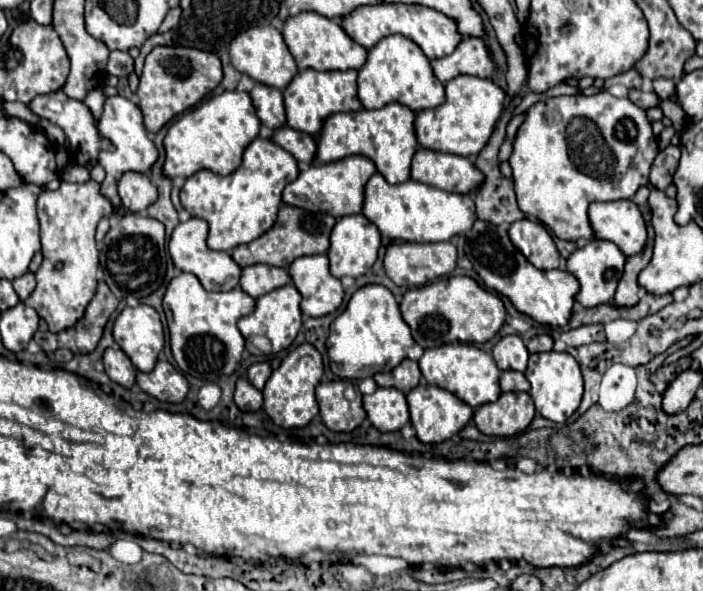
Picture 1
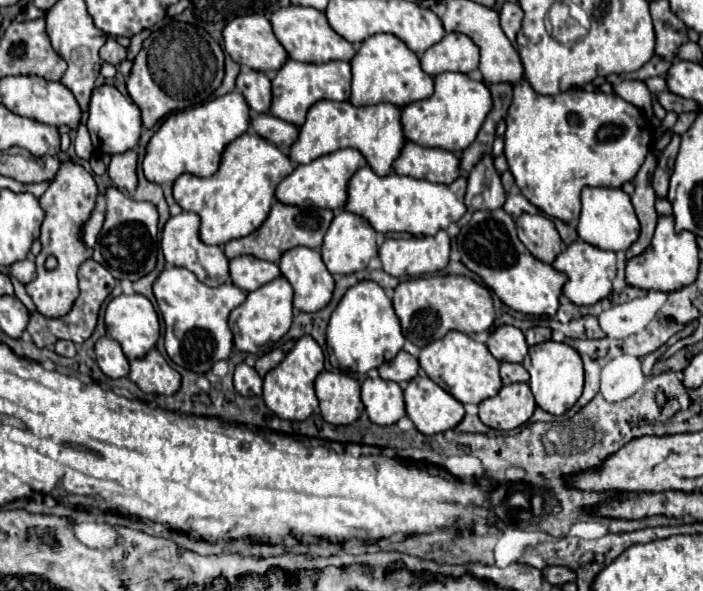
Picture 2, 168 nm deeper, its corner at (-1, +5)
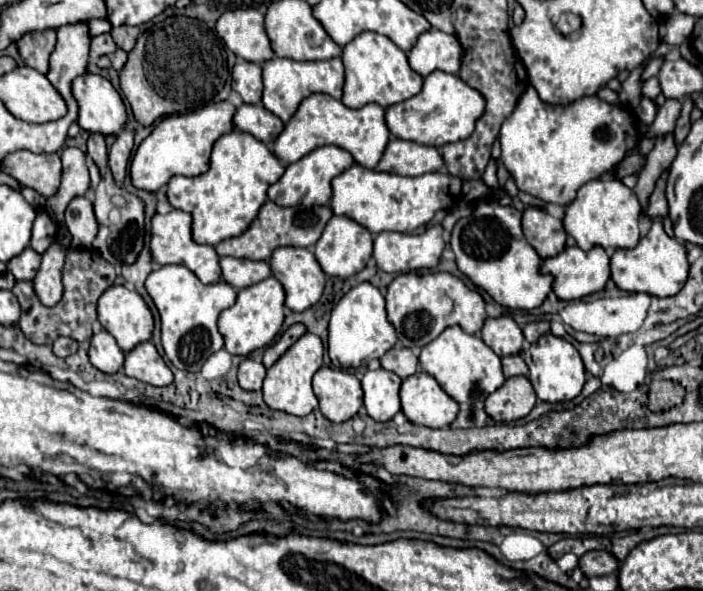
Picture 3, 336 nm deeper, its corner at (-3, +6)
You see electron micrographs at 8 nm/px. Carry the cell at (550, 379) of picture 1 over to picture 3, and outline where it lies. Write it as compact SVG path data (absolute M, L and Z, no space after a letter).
M552 333L542 335L536 343L530 345L530 349L522 353L522 358L529 369L528 379L540 401L564 403L580 395L587 379L586 369L580 353L566 339L554 337Z

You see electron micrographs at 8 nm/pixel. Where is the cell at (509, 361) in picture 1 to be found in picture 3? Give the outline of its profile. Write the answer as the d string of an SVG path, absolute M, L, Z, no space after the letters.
M504 315L498 319L488 317L482 329L482 341L498 357L518 355L524 351L524 333L510 315Z

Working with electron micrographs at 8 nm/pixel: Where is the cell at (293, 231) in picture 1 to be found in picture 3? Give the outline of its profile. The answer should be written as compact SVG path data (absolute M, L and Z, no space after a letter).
M266 201L262 205L258 217L252 221L252 225L242 235L218 243L216 251L218 251L218 255L232 255L232 257L268 261L276 247L286 247L286 245L312 247L320 239L324 227L326 227L326 223L330 221L332 215L334 213L326 205L306 209L306 207L278 207L274 201Z

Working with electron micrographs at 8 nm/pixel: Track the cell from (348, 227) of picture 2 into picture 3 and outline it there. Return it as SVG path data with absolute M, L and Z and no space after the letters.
M334 215L328 221L322 237L318 239L314 255L326 275L346 279L354 273L358 273L360 269L364 269L364 265L372 257L372 239L374 239L372 233L366 231L366 227L362 227L360 223L354 223L354 219L350 219L346 215Z

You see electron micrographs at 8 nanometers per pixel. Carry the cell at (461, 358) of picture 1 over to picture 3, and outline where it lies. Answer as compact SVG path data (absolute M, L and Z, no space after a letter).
M456 325L444 329L432 343L422 347L420 365L458 403L484 401L504 383L500 357L478 335L468 335Z

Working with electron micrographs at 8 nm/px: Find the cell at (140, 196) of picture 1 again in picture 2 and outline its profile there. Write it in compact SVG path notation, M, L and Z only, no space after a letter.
M126 150L124 154L114 154L108 164L108 174L116 188L122 192L134 192L138 178L136 178L136 164L138 156L134 150Z

